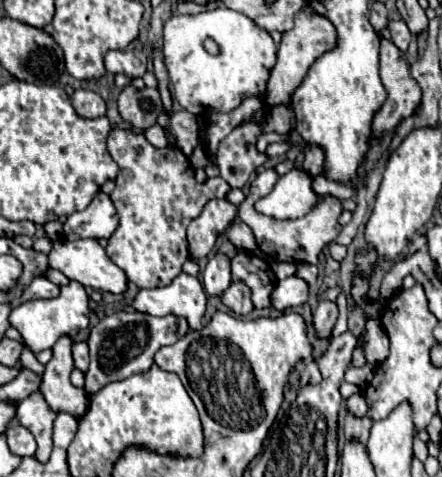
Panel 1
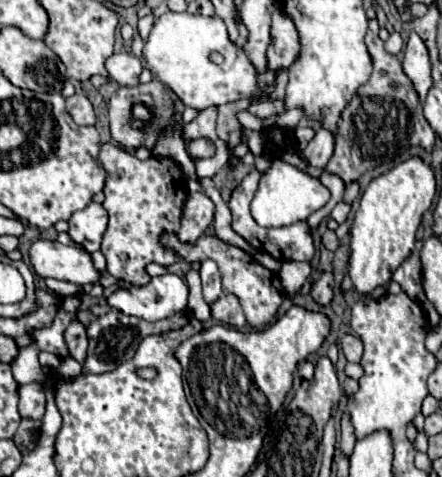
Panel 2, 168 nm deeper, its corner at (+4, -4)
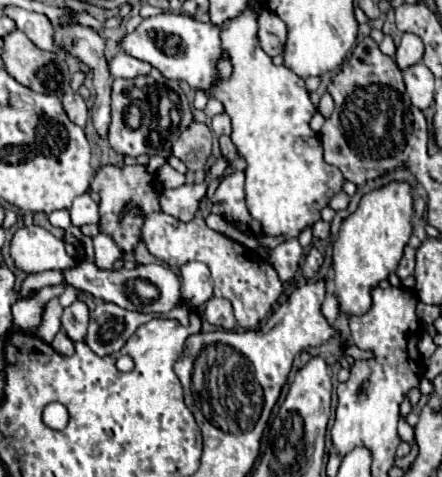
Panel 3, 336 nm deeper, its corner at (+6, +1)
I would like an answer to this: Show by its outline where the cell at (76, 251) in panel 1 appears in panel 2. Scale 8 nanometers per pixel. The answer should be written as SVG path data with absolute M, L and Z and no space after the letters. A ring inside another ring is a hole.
M38 239L30 247L30 261L40 277L62 279L80 287L100 281L100 271L94 267L90 253L74 245Z

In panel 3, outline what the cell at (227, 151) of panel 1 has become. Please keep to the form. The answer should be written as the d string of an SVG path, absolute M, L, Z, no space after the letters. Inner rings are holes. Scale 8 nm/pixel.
M192 122L174 142L172 154L186 164L188 172L202 170L212 154L210 128L202 122Z

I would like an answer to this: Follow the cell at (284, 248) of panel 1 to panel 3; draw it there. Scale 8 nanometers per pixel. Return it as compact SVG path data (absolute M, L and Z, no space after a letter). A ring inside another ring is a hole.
M232 172L220 180L220 186L212 196L212 212L228 220L244 234L260 236L260 224L250 218L244 204L244 172Z

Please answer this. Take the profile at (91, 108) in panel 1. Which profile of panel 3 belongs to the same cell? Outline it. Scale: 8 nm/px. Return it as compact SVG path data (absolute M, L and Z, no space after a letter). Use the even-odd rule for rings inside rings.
M66 92L66 96L62 96L62 106L64 106L68 118L74 124L84 128L84 124L88 120L88 110L86 110L86 104L84 104L82 96L78 92Z

